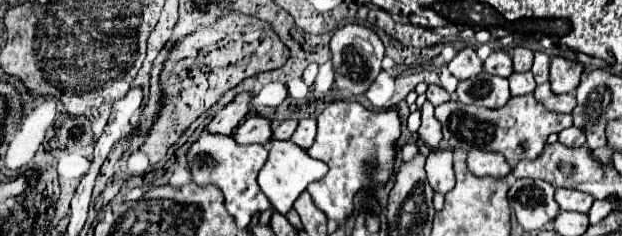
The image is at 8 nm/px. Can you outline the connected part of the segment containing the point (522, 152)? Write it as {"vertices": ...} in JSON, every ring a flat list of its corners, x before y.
{"vertices":[[533,95,511,97,501,109,485,109,477,105,463,105,459,101,449,101,435,107,435,119,443,125,443,139,453,149,481,149,505,155,509,165,521,159,537,159,551,133,559,133,571,125,571,115,551,113]]}

